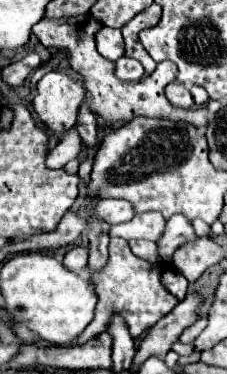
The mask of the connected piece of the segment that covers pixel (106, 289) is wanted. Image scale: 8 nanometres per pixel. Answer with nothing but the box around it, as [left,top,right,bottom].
[76,239,178,343]

